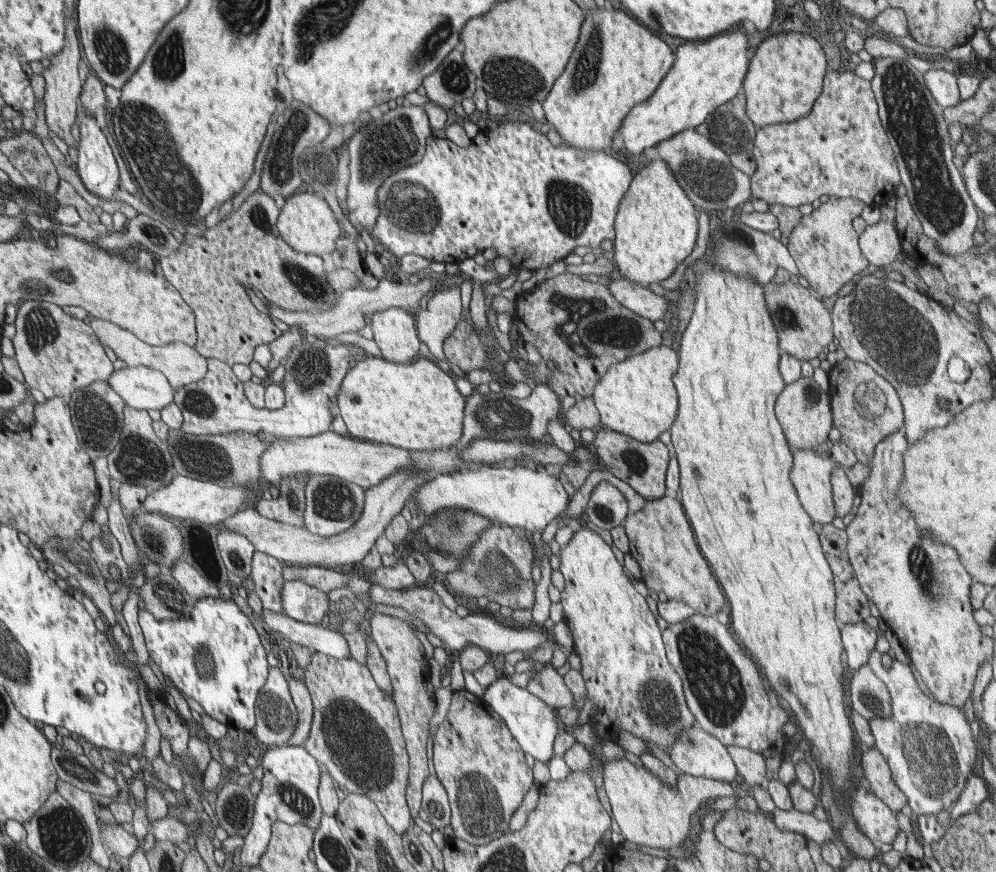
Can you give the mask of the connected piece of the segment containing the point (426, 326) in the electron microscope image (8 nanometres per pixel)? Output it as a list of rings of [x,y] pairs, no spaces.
[[[454,285],[450,290],[435,293],[429,300],[426,310],[418,310],[420,341],[424,342],[424,346],[436,360],[444,360],[444,341],[461,320],[460,296],[460,285]]]

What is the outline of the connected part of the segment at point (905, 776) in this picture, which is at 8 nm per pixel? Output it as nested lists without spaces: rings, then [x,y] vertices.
[[[876,649],[870,653],[867,664],[884,681],[891,698],[891,715],[884,719],[870,719],[869,727],[875,738],[875,747],[889,764],[893,781],[906,795],[912,814],[936,816],[942,810],[948,811],[962,794],[968,779],[973,775],[972,772],[976,770],[976,759],[980,755],[980,747],[976,745],[978,740],[974,739],[971,722],[968,721],[963,706],[953,707],[929,698],[918,686],[909,665],[893,658],[890,668],[885,668],[882,664],[882,653]]]

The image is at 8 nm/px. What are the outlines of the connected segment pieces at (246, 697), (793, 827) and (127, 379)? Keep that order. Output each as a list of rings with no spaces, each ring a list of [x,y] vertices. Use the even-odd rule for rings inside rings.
[[[213,596],[198,598],[190,613],[189,621],[186,622],[182,619],[157,619],[145,609],[138,613],[138,622],[143,630],[150,658],[154,660],[154,664],[160,668],[162,674],[172,680],[172,684],[181,694],[186,694],[199,702],[208,716],[219,720],[228,728],[252,732],[256,710],[254,704],[258,700],[258,690],[266,684],[268,678],[268,662],[258,632],[232,599],[225,600]]]
[[[776,808],[768,816],[771,817],[772,824],[778,827],[778,830],[802,834],[807,840],[812,840],[821,846],[828,841],[832,843],[832,840],[838,836],[829,822],[823,823],[816,820],[812,813],[800,813],[794,808],[792,810]]]
[[[127,367],[112,373],[107,381],[127,406],[135,410],[162,411],[174,401],[174,390],[157,369]]]

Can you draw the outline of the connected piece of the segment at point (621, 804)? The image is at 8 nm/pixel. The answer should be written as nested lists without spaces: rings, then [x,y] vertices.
[[[625,756],[606,761],[602,768],[604,790],[612,805],[612,818],[620,827],[626,843],[671,850],[682,845],[690,832],[690,814],[710,800],[732,796],[738,784],[689,774],[677,777],[675,787],[665,785],[638,760]]]

